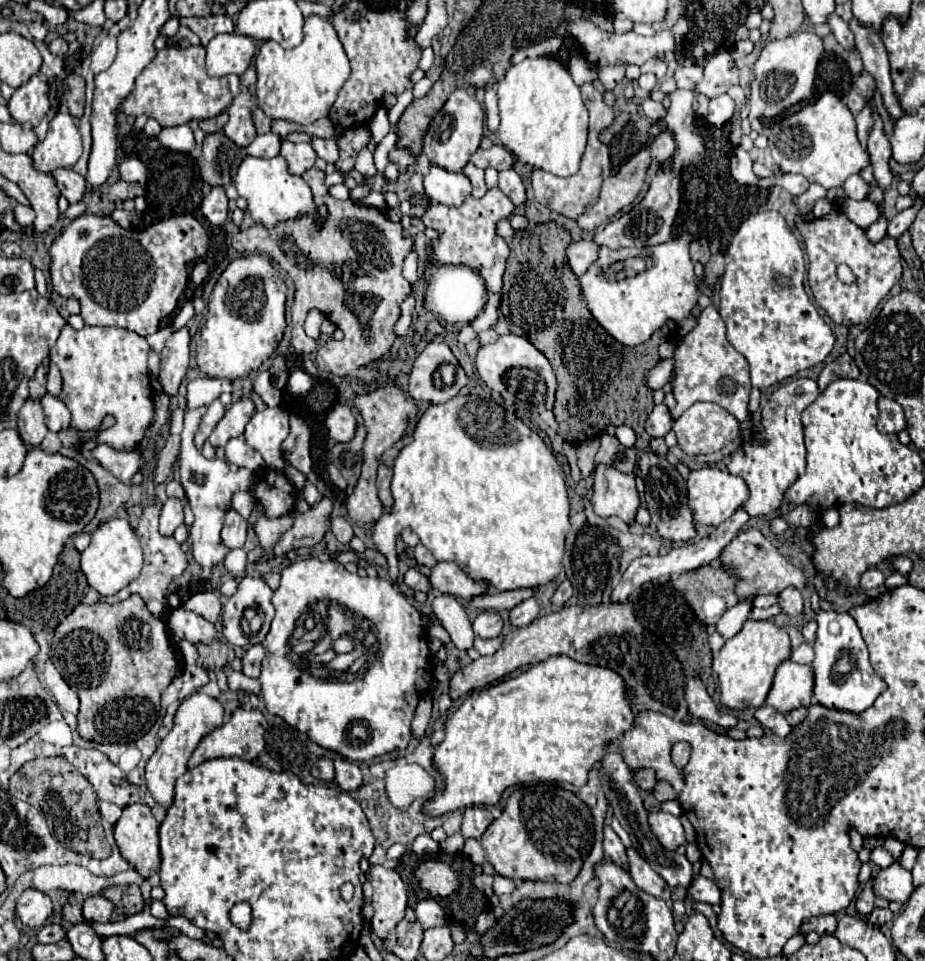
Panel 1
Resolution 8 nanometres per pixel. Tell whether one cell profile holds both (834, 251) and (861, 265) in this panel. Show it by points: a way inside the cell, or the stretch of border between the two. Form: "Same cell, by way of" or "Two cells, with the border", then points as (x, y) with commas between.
Same cell, by way of (849, 259)

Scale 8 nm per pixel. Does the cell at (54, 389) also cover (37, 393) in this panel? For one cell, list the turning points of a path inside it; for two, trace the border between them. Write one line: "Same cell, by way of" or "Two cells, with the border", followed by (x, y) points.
Two cells, with the border (47, 394), (46, 383), (47, 372), (49, 371), (49, 364)

